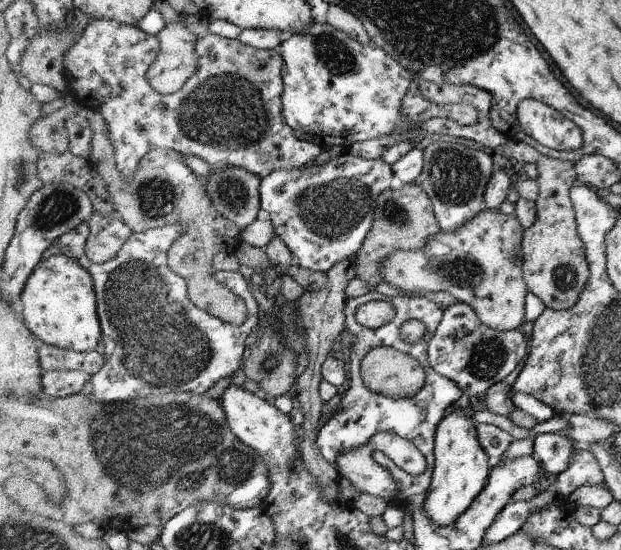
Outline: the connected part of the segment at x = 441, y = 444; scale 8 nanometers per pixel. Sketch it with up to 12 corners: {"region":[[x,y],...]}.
{"region":[[455,406],[437,430],[426,514],[456,521],[488,482],[478,415]]}

